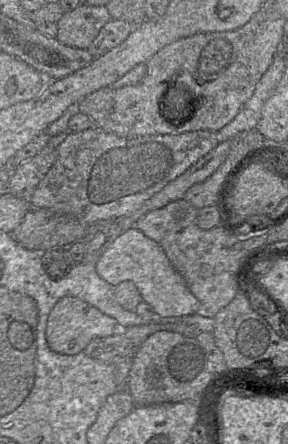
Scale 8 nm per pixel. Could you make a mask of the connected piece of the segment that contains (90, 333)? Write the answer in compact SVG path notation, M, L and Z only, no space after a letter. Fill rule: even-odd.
M63 297L52 308L46 325L49 348L59 354L75 355L82 352L94 338L105 338L118 329L117 321L85 301L75 297Z

